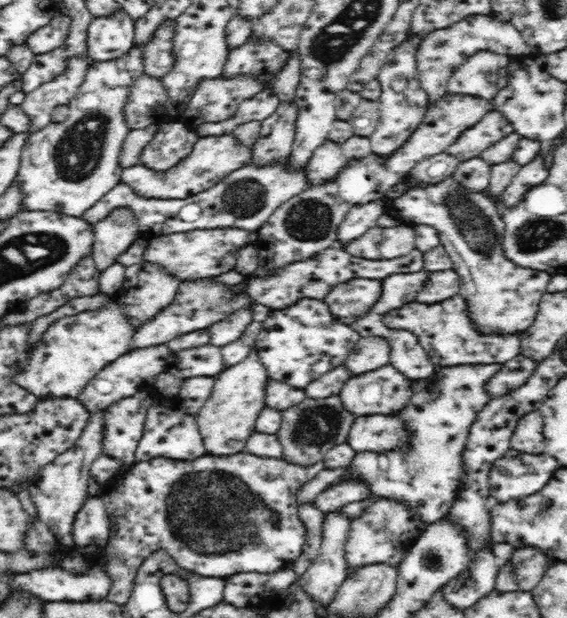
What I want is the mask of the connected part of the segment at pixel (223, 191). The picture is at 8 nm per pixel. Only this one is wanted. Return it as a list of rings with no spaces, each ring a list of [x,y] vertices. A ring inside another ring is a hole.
[[[289,155],[281,162],[262,167],[252,163],[241,167],[214,184],[214,187],[186,199],[140,197],[129,185],[120,182],[88,211],[84,211],[82,218],[93,225],[112,211],[127,208],[137,219],[142,234],[149,234],[151,237],[218,227],[238,227],[249,232],[250,244],[257,245],[259,235],[256,230],[268,221],[282,203],[302,193],[308,186],[304,169],[289,171],[288,158]]]

